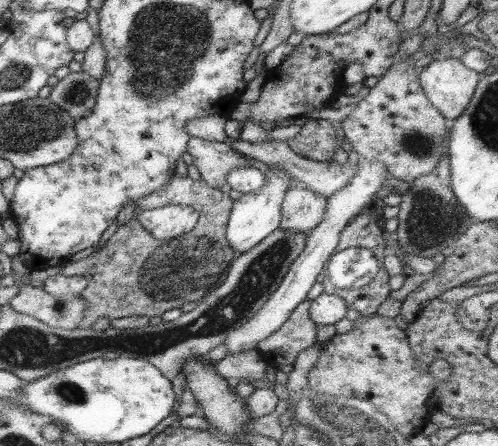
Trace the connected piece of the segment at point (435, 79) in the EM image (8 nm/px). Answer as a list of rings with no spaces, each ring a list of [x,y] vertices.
[[[447,58],[429,62],[417,80],[427,100],[431,100],[431,106],[451,122],[459,118],[471,102],[481,76],[465,68],[457,58]]]

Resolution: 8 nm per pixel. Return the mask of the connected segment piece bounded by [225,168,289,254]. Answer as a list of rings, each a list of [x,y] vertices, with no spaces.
[[[271,168],[271,172],[265,174],[267,176],[267,186],[261,188],[259,192],[253,194],[243,194],[241,198],[237,198],[231,206],[231,214],[229,214],[229,222],[225,224],[225,238],[229,242],[229,248],[237,254],[245,254],[249,250],[253,250],[265,236],[269,236],[271,232],[275,232],[277,228],[281,228],[281,200],[289,188],[289,176],[283,170]]]

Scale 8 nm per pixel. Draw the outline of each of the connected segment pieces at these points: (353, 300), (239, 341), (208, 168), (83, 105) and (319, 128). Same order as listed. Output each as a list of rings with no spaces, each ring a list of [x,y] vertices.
[[[381,266],[381,270],[377,272],[377,276],[375,276],[367,286],[363,286],[363,288],[359,288],[359,290],[339,290],[339,288],[335,288],[333,284],[327,284],[325,294],[341,296],[341,298],[347,302],[347,306],[353,308],[353,310],[357,310],[361,316],[373,316],[375,310],[377,310],[377,306],[379,306],[385,298],[389,298],[389,294],[391,294],[391,290],[389,290],[389,286],[387,286],[387,280],[389,280],[389,278],[391,278],[391,276],[389,276],[387,270]]]
[[[359,158],[357,166],[353,170],[355,170],[355,174],[353,174],[351,182],[347,186],[343,186],[341,190],[337,190],[335,194],[331,194],[331,196],[325,198],[327,206],[325,206],[325,212],[323,212],[323,220],[317,224],[315,230],[311,230],[307,234],[307,242],[305,242],[303,252],[293,260],[293,264],[289,266],[289,272],[283,276],[283,280],[277,286],[277,290],[271,292],[265,298],[265,304],[259,306],[257,314],[251,314],[251,318],[247,322],[243,322],[239,328],[235,328],[233,332],[229,332],[225,336],[225,340],[221,344],[223,344],[227,356],[235,356],[235,354],[257,350],[259,342],[263,342],[265,338],[269,338],[271,334],[275,334],[283,326],[283,322],[289,320],[289,316],[293,314],[293,310],[303,300],[307,300],[307,292],[315,284],[317,274],[323,272],[323,268],[325,268],[327,260],[331,258],[331,254],[335,252],[335,248],[339,244],[339,234],[343,232],[343,228],[347,224],[351,224],[369,206],[373,206],[377,202],[375,194],[385,186],[387,178],[393,178],[391,172],[387,170],[387,166],[383,166],[381,162],[375,162],[375,160],[369,162],[369,160]]]
[[[191,138],[185,152],[191,156],[191,162],[199,170],[201,178],[213,188],[221,188],[223,184],[227,184],[229,172],[239,168],[251,168],[251,160],[237,154],[229,146],[229,142],[223,144]]]
[[[83,70],[69,72],[65,78],[61,78],[49,94],[49,100],[57,104],[59,108],[67,110],[69,116],[75,120],[85,116],[87,108],[95,106],[95,98],[99,92],[99,80],[93,80]]]
[[[309,118],[301,128],[301,138],[293,136],[287,140],[287,146],[293,154],[299,154],[307,160],[325,162],[333,156],[335,150],[335,124],[323,118]]]

